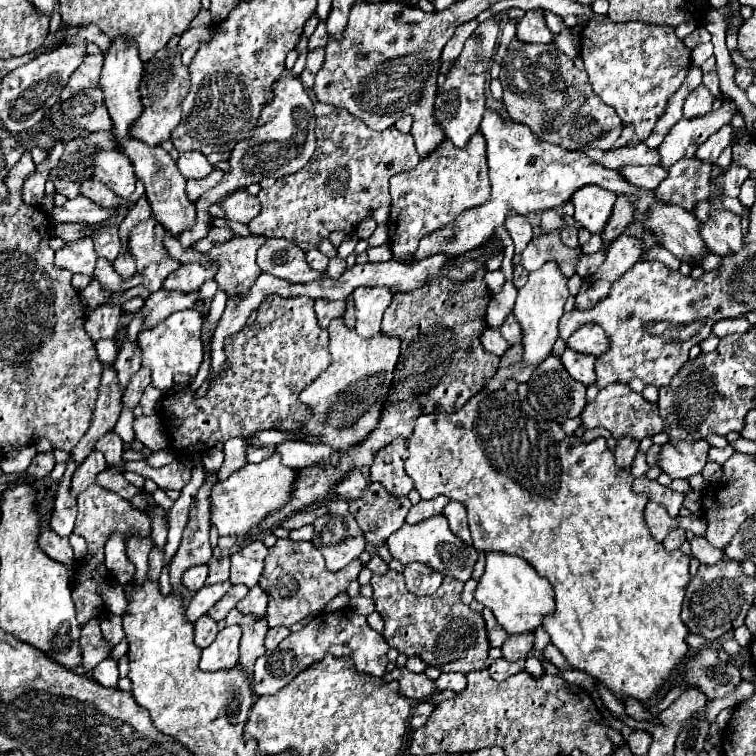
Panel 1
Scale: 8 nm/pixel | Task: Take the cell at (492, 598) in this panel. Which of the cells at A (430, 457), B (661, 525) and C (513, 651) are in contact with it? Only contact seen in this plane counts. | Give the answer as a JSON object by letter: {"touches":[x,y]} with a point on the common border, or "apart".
{"A":{"touches":[535,572]},"B":"apart","C":{"touches":[521,633]}}

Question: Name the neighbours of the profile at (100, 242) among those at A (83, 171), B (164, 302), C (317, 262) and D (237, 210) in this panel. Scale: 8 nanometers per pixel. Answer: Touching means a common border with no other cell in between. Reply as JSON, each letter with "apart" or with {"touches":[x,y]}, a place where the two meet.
{"A":"apart","B":"apart","C":"apart","D":"apart"}

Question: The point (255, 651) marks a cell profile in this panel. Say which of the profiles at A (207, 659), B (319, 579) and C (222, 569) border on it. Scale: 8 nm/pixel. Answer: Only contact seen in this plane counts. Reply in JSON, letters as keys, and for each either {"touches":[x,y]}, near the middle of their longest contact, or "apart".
{"A":{"touches":[239,641]},"B":{"touches":[267,623]},"C":"apart"}

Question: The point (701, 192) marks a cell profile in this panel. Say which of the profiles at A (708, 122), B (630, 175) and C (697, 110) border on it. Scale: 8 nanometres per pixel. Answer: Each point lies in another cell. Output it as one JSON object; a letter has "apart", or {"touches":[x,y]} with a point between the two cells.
{"A":{"touches":[680,160]},"B":{"touches":[662,180]},"C":"apart"}

